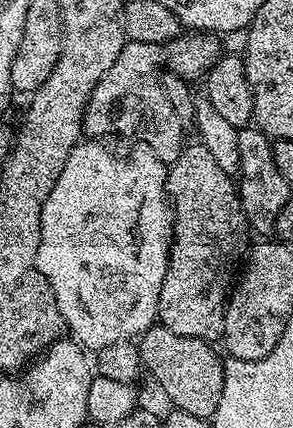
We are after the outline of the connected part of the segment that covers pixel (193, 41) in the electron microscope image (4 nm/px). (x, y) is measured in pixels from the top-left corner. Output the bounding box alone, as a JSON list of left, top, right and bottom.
[83,33,221,164]

